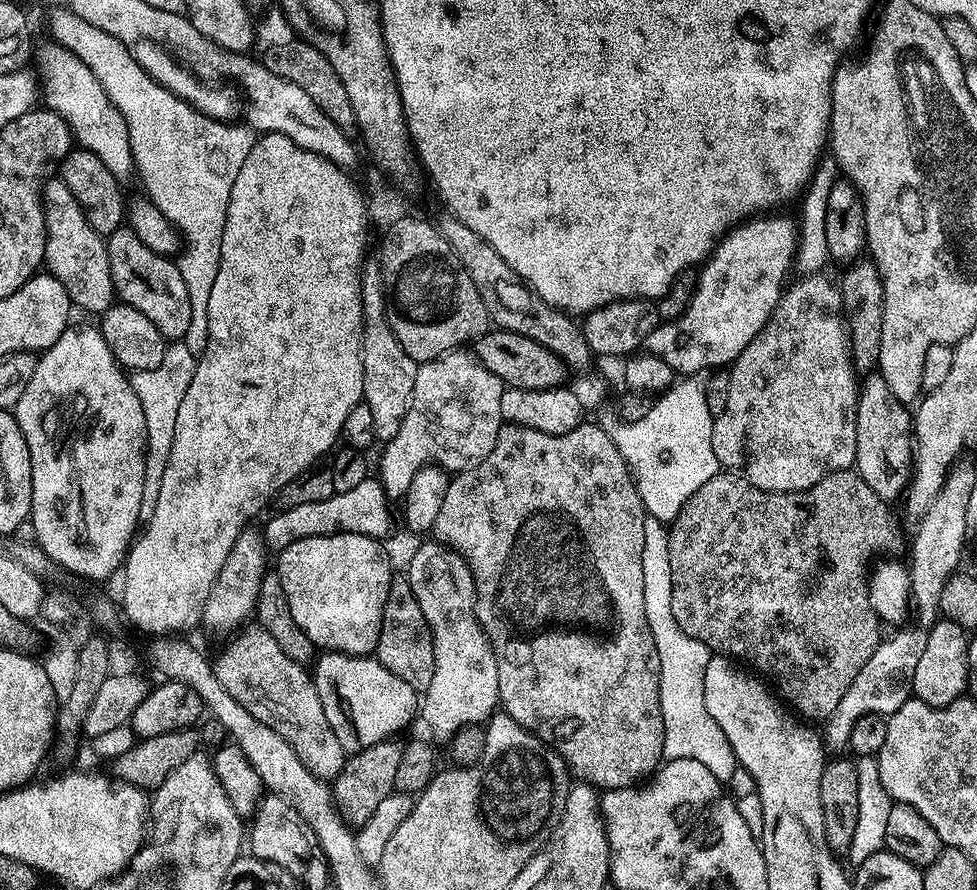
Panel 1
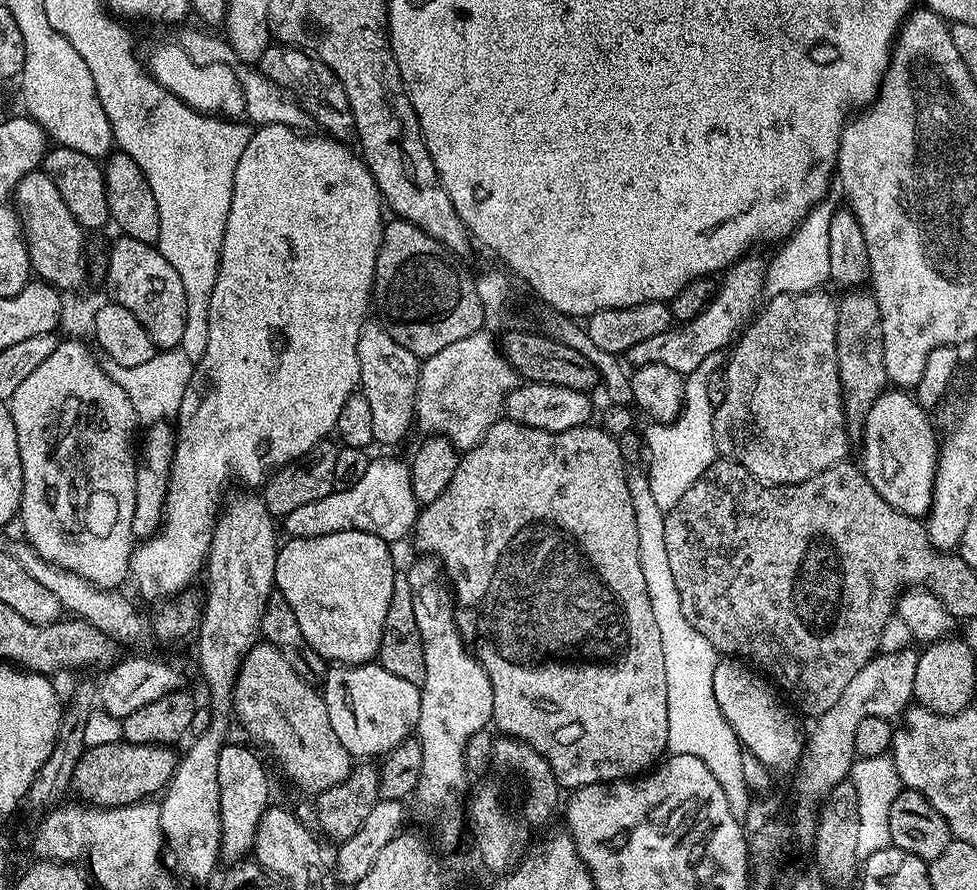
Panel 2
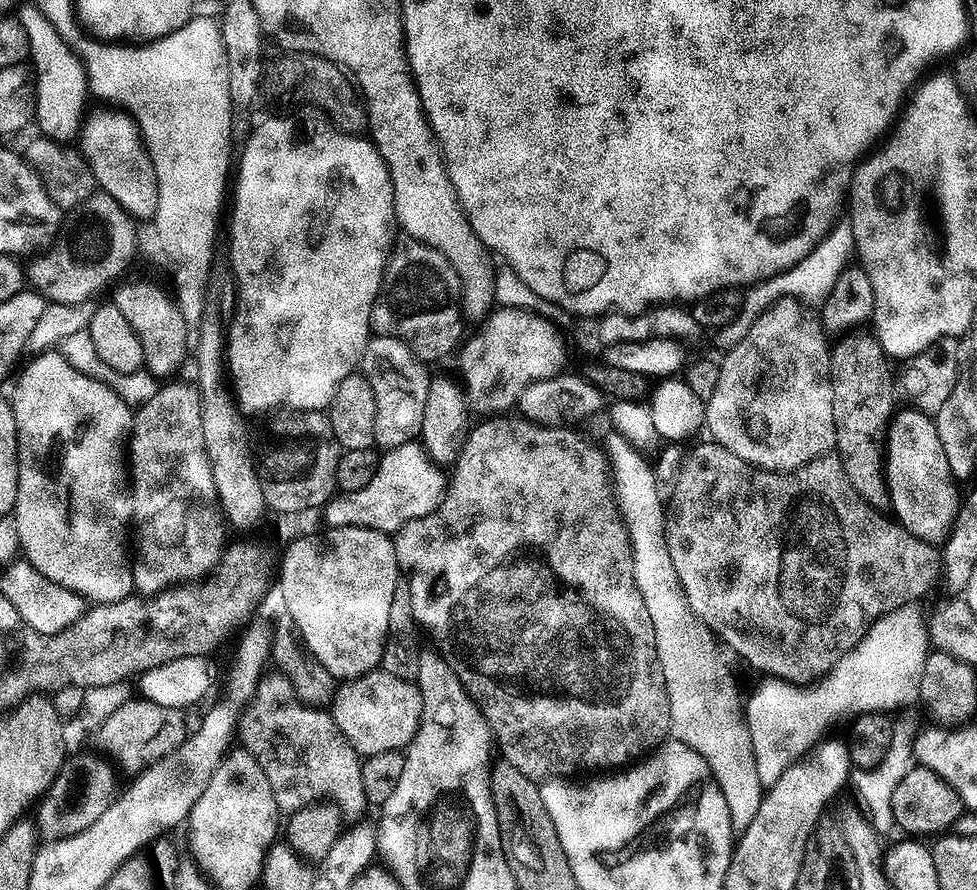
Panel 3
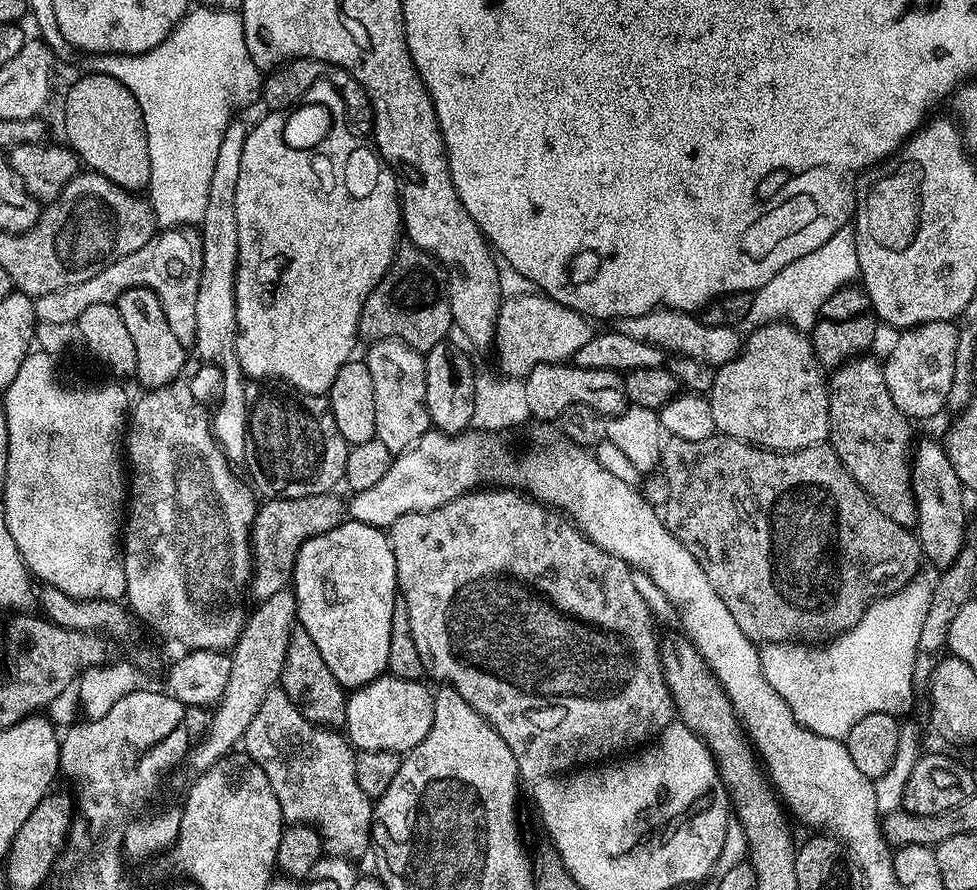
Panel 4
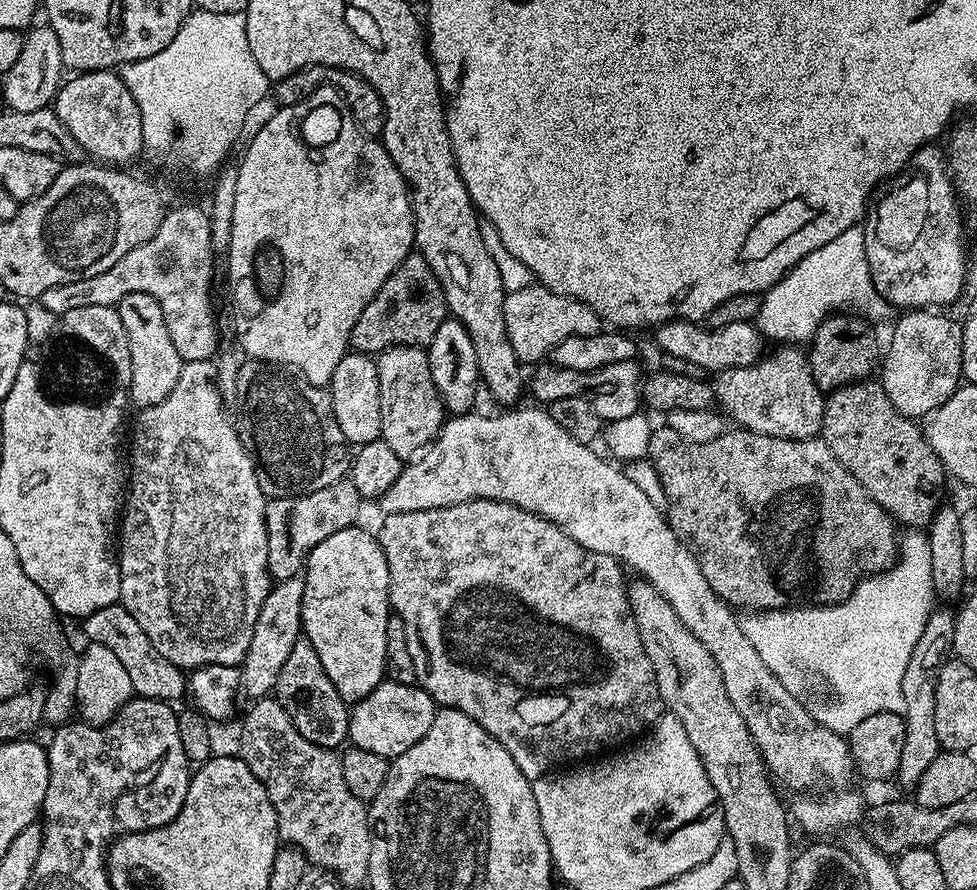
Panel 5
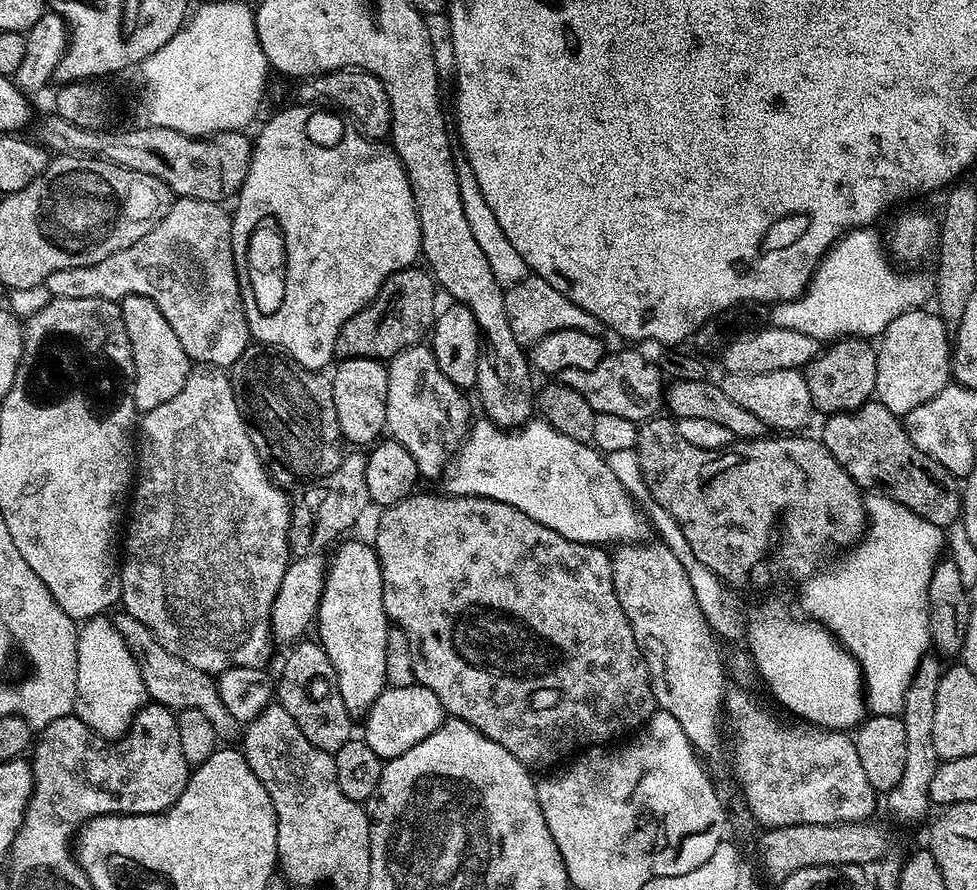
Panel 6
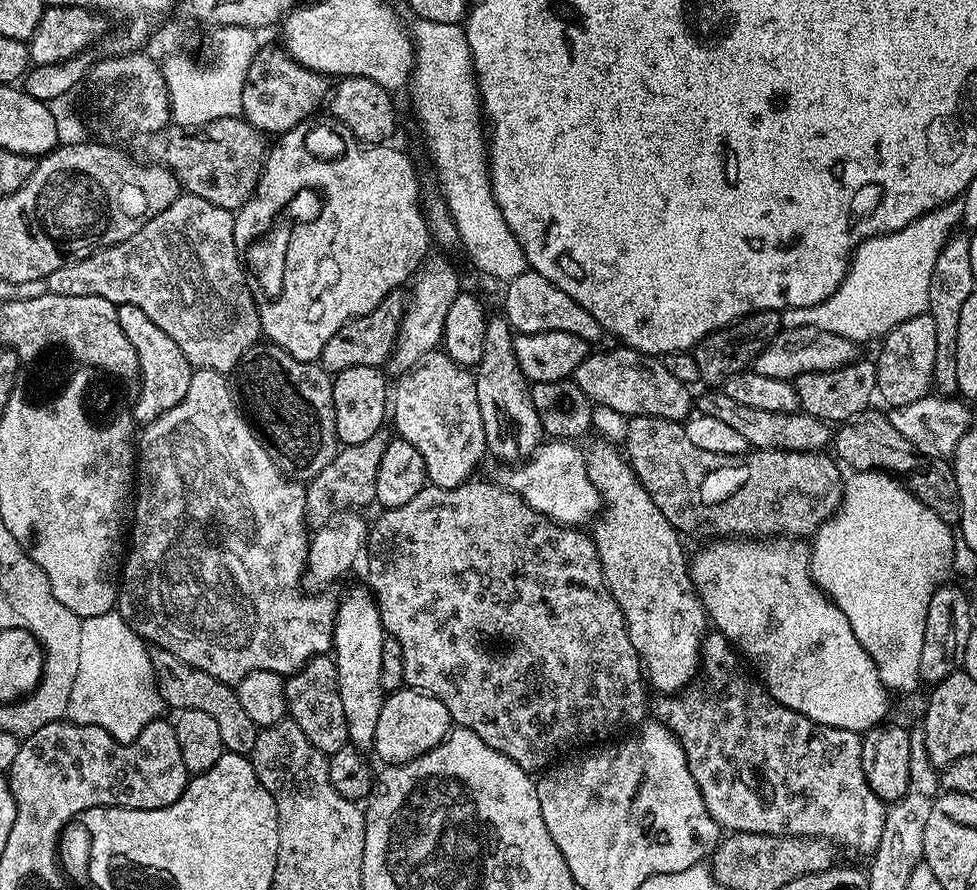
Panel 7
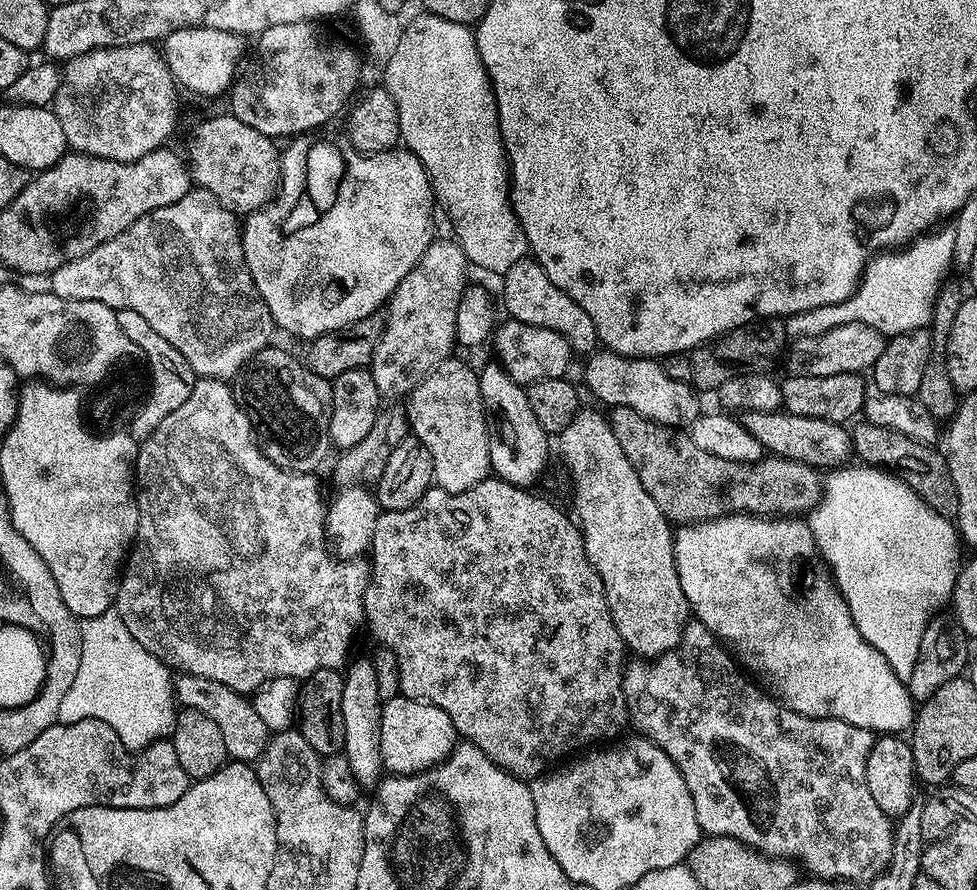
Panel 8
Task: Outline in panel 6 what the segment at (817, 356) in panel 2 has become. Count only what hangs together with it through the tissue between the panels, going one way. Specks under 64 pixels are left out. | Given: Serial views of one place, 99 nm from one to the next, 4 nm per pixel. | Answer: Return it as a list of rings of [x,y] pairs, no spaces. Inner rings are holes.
[[[798,368],[790,370],[774,370],[770,374],[738,374],[727,373],[723,377],[722,386],[733,402],[738,402],[750,414],[760,419],[769,429],[777,428],[780,434],[796,434],[811,422],[814,417],[810,386],[806,382],[803,371]]]

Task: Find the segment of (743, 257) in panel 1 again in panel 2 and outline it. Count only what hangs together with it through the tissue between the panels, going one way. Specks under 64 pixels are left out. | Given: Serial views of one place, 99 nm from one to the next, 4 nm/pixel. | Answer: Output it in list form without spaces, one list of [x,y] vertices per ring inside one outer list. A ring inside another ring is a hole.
[[[749,254],[743,260],[736,261],[724,269],[712,301],[705,306],[702,314],[698,314],[692,320],[677,323],[662,334],[654,334],[654,338],[646,338],[646,342],[638,342],[638,346],[630,346],[630,350],[626,353],[627,363],[633,369],[647,364],[661,364],[670,366],[670,370],[687,374],[697,369],[706,359],[706,354],[724,352],[737,339],[738,333],[757,311],[756,299],[764,296],[765,271],[765,261],[760,261],[755,254]]]

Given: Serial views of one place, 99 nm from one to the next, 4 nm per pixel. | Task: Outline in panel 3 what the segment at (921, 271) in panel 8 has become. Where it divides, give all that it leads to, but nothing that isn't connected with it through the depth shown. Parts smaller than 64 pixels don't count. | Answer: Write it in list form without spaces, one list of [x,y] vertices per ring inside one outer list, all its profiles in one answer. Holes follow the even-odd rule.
[[[837,219],[836,223],[832,225],[832,229],[822,238],[822,242],[818,242],[818,246],[814,246],[814,250],[810,250],[810,254],[806,254],[806,258],[802,258],[797,264],[778,273],[777,276],[751,285],[743,293],[744,301],[734,318],[734,322],[726,322],[726,326],[715,329],[711,333],[712,344],[717,348],[717,353],[723,354],[734,350],[734,346],[738,346],[738,342],[742,342],[742,338],[746,338],[750,326],[754,326],[754,322],[760,315],[775,300],[780,300],[783,296],[790,296],[794,300],[807,302],[812,306],[819,305],[828,297],[830,290],[834,290],[834,282],[838,282],[838,274],[849,263],[853,252],[851,219]]]

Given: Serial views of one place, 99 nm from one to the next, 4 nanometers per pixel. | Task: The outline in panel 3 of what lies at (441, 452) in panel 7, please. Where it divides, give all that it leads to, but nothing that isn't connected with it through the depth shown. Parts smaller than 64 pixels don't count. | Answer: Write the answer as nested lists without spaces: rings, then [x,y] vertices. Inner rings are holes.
[[[373,335],[368,341],[362,361],[362,374],[374,390],[374,438],[380,450],[413,443],[420,435],[422,414],[426,410],[428,382],[425,361],[419,360],[398,338]]]

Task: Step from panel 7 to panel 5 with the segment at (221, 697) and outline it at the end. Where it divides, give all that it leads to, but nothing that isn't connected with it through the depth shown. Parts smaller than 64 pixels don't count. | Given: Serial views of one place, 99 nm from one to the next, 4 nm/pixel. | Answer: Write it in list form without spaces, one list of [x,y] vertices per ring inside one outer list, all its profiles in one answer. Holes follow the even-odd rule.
[[[117,602],[102,610],[94,610],[89,616],[83,617],[84,632],[89,641],[104,644],[126,666],[126,674],[130,674],[133,693],[145,700],[167,700],[177,702],[186,696],[186,676],[180,665],[170,662],[163,652],[156,649],[152,639],[138,626],[138,618],[126,610],[123,603]]]

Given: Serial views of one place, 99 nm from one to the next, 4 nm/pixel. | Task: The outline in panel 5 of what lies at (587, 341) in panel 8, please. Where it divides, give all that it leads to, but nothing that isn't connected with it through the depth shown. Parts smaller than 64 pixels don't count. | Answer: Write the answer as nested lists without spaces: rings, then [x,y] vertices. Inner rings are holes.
[[[539,282],[532,283],[529,288],[507,293],[504,298],[504,317],[510,346],[514,346],[514,354],[525,365],[543,361],[551,353],[552,347],[566,338],[598,336],[602,331],[601,318],[593,308],[569,296],[554,294],[554,290],[545,288]]]

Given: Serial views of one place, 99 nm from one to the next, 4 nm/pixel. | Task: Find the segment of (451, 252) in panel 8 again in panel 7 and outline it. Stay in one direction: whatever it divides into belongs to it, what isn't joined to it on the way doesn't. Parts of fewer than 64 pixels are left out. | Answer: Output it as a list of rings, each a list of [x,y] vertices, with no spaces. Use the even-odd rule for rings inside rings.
[[[436,260],[432,265],[430,264],[415,277],[411,285],[412,296],[410,292],[406,300],[406,311],[400,323],[400,332],[396,335],[396,346],[392,349],[391,356],[388,357],[386,368],[389,373],[409,372],[425,356],[441,347],[446,326],[446,310],[450,310],[454,298],[462,290],[462,284],[460,284],[459,274],[446,261]]]

